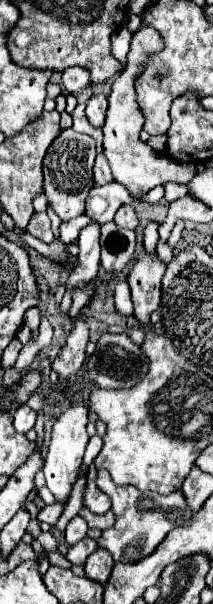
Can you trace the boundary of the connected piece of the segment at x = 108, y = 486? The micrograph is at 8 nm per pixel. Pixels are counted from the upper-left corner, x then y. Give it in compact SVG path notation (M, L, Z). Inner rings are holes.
M98 469L98 479L96 485L112 499L112 511L116 513L116 523L112 529L102 531L102 537L98 539L98 545L104 547L106 551L112 553L114 561L122 563L134 563L144 557L148 557L160 541L166 537L166 533L178 525L182 525L192 511L188 509L186 497L182 491L160 495L160 493L148 493L140 491L134 485L116 485L106 469Z

